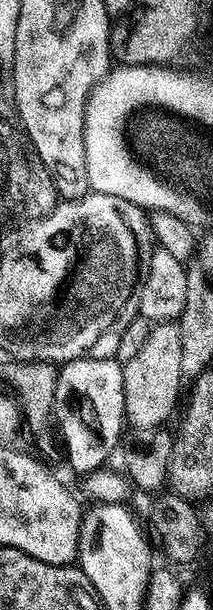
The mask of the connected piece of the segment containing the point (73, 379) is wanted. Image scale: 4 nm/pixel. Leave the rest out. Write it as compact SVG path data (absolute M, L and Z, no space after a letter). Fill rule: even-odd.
M85 356L83 358L75 358L72 362L63 363L59 367L56 375L56 387L53 392L53 406L52 406L52 418L54 419L55 425L60 425L60 434L64 437L64 442L68 445L68 462L77 470L80 476L88 473L90 470L99 470L105 465L104 462L112 453L117 453L118 447L122 442L122 435L126 429L126 415L124 413L124 368L121 363L117 362L115 357L108 356L108 358L92 358L96 356Z

